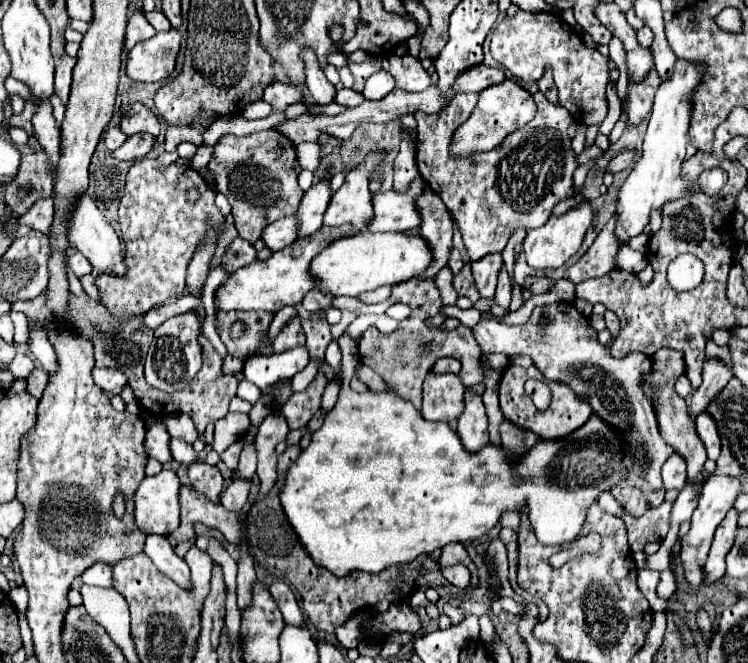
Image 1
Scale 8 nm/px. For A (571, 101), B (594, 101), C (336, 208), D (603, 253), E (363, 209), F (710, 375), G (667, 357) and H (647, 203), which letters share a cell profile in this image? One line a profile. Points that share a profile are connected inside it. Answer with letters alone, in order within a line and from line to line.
A B
C E
D
F
G
H

